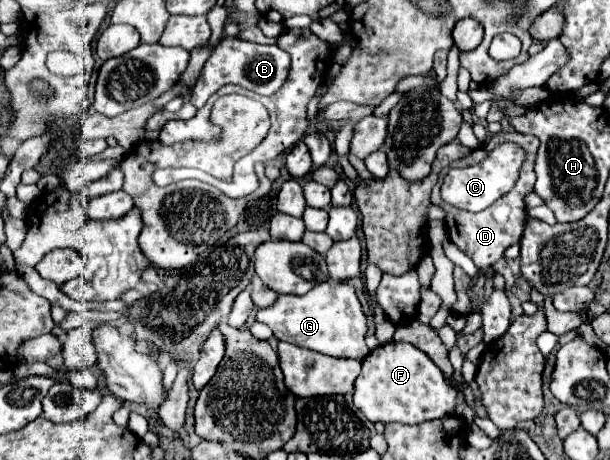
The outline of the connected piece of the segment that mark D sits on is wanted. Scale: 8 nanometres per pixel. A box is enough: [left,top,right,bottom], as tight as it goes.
[430,131,538,271]

